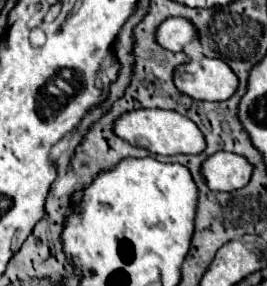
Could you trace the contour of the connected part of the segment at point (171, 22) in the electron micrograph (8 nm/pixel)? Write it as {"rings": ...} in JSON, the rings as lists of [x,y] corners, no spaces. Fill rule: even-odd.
{"rings":[[[180,17],[164,19],[164,23],[160,23],[160,27],[156,29],[158,45],[168,51],[182,51],[182,47],[194,39],[198,39],[194,25]]]}

